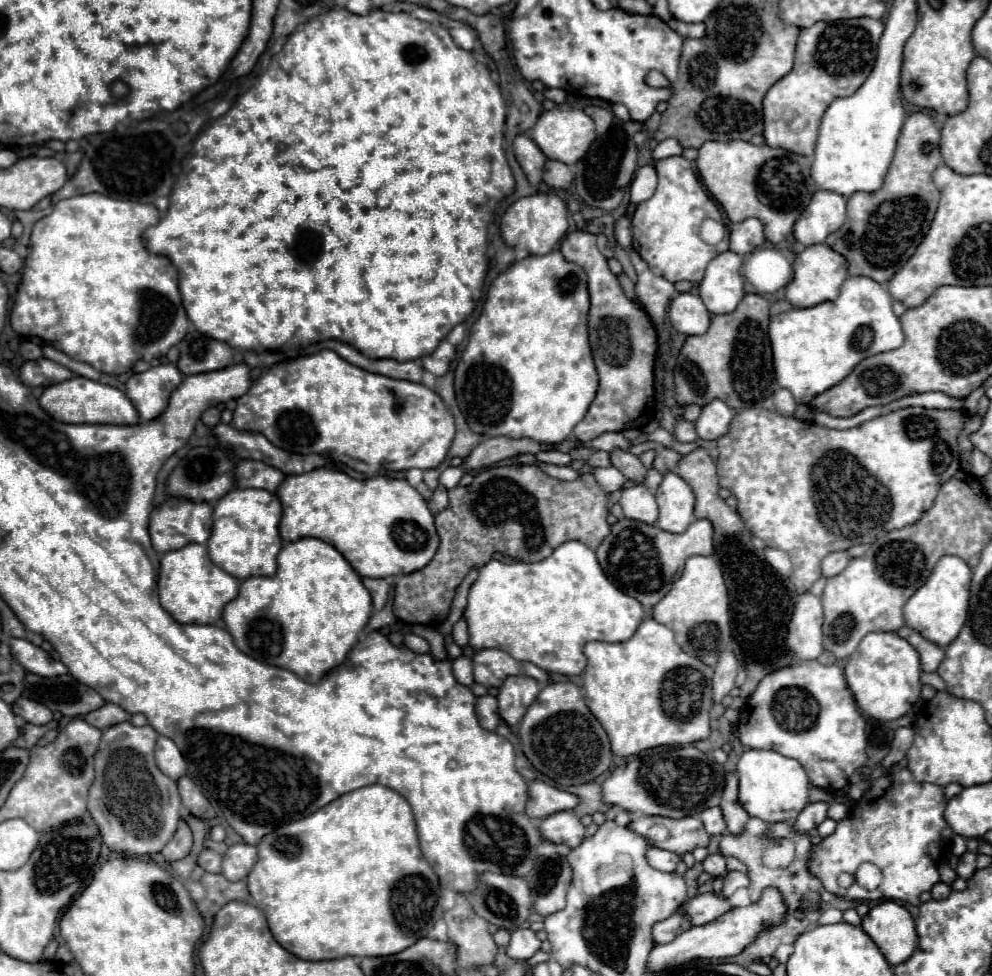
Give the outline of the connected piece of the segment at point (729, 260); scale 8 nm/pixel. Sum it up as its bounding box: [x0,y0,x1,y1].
[699,251,745,315]

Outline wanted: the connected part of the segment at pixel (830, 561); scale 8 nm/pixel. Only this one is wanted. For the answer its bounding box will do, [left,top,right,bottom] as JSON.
[821,551,849,577]

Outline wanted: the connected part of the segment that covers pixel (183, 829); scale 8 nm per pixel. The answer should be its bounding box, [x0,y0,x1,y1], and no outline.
[161,821,193,863]

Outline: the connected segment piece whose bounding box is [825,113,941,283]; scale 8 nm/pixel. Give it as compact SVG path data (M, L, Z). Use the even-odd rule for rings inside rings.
M923 113L909 115L901 129L895 157L891 161L883 187L873 193L853 193L847 199L847 221L839 231L829 235L829 239L825 243L829 247L833 247L837 253L845 255L845 259L849 261L849 275L865 275L877 283L885 283L907 263L907 259L913 255L917 245L923 241L923 237L933 221L937 203L939 203L939 191L931 179L933 171L941 163L939 135L941 135L941 131L933 125L929 115L923 115Z

